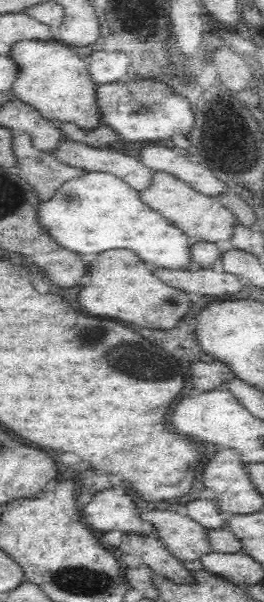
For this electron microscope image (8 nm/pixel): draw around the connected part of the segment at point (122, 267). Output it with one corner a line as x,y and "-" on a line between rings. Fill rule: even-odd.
111,250
99,254
93,261
93,285
81,291
83,307
99,317
127,321
137,327
169,331
177,327
193,309
191,295
167,285
155,274
155,269
133,250

